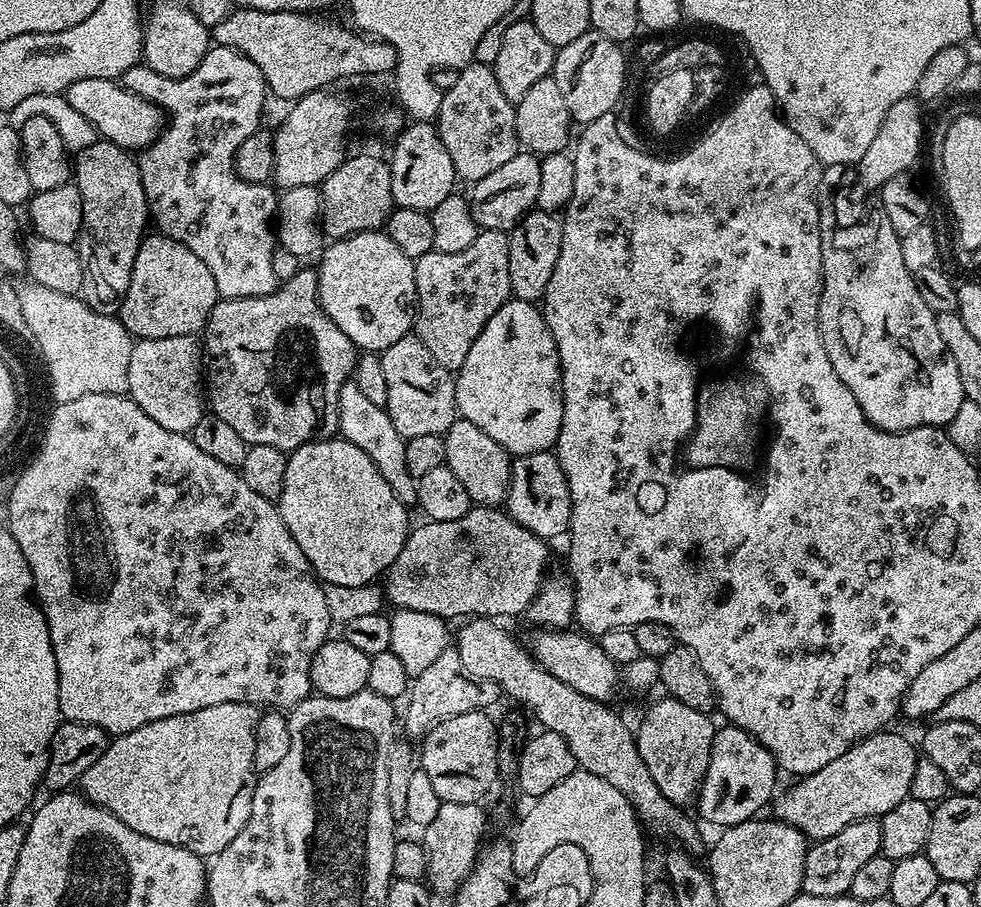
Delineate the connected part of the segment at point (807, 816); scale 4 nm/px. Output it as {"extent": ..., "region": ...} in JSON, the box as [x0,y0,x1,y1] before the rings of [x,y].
{"extent":[774,730,918,842],"region":[[[881,730],[873,736],[868,736],[850,750],[846,750],[842,758],[834,758],[834,762],[822,766],[822,770],[814,774],[799,777],[793,788],[788,788],[785,792],[783,789],[774,800],[775,819],[794,826],[801,834],[807,836],[809,841],[815,842],[838,834],[838,830],[846,830],[846,826],[859,820],[874,820],[882,817],[890,810],[894,810],[898,802],[909,799],[912,794],[918,748],[917,745],[915,748],[906,737],[892,731]]]}

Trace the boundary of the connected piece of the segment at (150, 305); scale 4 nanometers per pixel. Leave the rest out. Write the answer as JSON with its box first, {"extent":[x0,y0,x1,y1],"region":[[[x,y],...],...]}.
{"extent":[118,234,218,340],"region":[[[163,234],[155,235],[145,235],[140,241],[138,254],[134,258],[134,270],[130,274],[130,286],[120,304],[118,319],[136,340],[178,338],[203,333],[204,325],[210,318],[210,310],[214,310],[218,299],[214,274],[210,274],[206,262],[202,262],[202,258],[198,258],[198,254],[190,250],[190,246]]]}

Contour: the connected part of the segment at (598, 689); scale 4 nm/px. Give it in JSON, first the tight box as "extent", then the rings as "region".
{"extent":[526,630,622,701],"region":[[[536,630],[536,633],[526,640],[526,647],[540,667],[554,674],[558,682],[574,686],[578,694],[586,694],[586,698],[611,701],[616,687],[622,684],[622,672],[618,665],[606,658],[606,650],[602,650],[600,643],[579,630]]]}

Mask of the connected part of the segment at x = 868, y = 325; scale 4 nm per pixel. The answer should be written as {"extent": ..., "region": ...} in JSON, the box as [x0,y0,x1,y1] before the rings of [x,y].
{"extent":[820,164,964,432],"region":[[[847,164],[827,165],[820,174],[820,270],[824,277],[824,289],[820,292],[820,337],[826,358],[830,358],[834,374],[852,391],[858,406],[862,406],[862,414],[874,427],[884,432],[905,432],[947,426],[964,401],[958,366],[950,358],[942,334],[938,334],[936,313],[926,306],[922,294],[918,294],[915,275],[902,262],[902,237],[890,226],[884,208],[871,208],[860,200],[852,200],[848,191],[856,183],[856,173]]]}

